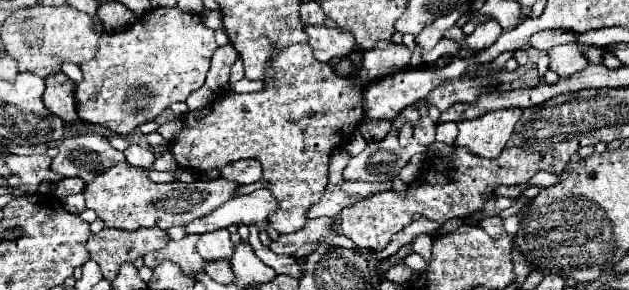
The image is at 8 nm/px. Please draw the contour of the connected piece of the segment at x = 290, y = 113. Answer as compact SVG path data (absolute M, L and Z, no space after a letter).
M383 42L375 44L375 48L365 52L365 58L361 62L361 68L355 68L351 78L335 74L333 66L317 62L313 58L309 44L291 44L283 50L275 50L267 60L267 70L273 70L271 78L265 76L263 90L251 92L251 94L233 94L225 92L219 94L213 102L209 102L205 108L189 112L183 118L183 128L171 142L171 152L181 168L193 168L195 172L207 172L207 170L221 170L223 166L253 158L259 160L263 166L263 180L269 184L271 194L277 200L277 208L271 214L271 226L279 234L297 232L303 228L307 220L307 210L317 204L323 196L323 190L327 186L327 166L329 156L345 146L357 128L357 124L365 118L363 116L363 88L383 76L389 76L391 72L399 72L409 66L411 50L403 44L395 42Z

